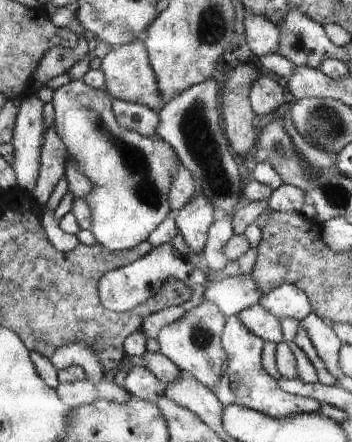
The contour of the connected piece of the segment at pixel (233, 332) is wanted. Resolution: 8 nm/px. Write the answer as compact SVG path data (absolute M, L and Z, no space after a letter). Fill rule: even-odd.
M237 315L225 316L221 343L226 351L227 364L220 382L213 390L219 402L241 405L273 418L281 418L290 414L318 412L320 402L286 393L276 383L276 380L265 372L261 364L264 340L247 330L246 326L243 326L243 323L237 318Z

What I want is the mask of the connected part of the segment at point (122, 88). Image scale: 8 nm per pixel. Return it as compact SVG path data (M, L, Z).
M143 39L114 47L102 58L101 69L106 76L108 92L114 99L139 103L159 112L164 106L164 96L158 83L158 76L150 63L150 54Z

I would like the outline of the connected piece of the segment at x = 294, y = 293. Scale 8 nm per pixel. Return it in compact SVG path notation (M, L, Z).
M282 284L264 294L258 302L275 318L291 317L300 321L312 312L306 294L293 284Z

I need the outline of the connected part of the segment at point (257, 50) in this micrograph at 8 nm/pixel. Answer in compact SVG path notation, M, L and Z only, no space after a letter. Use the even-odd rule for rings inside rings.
M245 11L243 34L248 49L256 57L277 52L280 30L266 18Z

